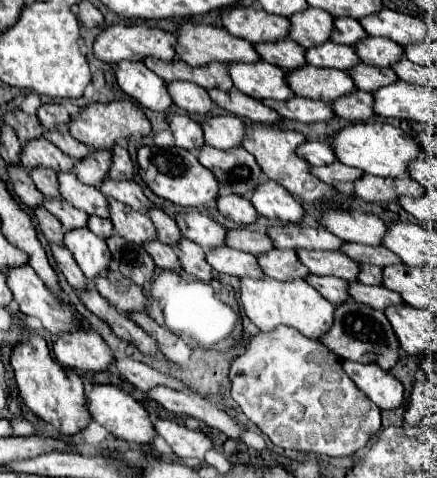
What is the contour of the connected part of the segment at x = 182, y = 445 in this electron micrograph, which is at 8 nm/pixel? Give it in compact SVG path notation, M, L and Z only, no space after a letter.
M156 419L154 425L158 435L168 441L172 451L180 459L204 461L206 451L212 449L212 441L202 431L192 431L186 429L184 425L178 425L176 421L162 421L162 419Z

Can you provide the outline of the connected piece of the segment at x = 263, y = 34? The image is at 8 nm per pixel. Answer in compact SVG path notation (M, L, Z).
M232 5L222 13L220 19L226 31L250 43L286 39L290 27L290 21L286 17L270 15L266 11L256 11L254 7L244 5Z

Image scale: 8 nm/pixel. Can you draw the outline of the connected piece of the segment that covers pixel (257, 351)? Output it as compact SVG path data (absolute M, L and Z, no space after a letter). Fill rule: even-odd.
M278 325L272 331L258 331L250 337L244 353L230 361L228 377L232 383L232 399L240 405L244 415L282 449L322 453L330 457L352 455L380 429L380 409L350 381L342 369L340 357L320 345L320 341L312 341L292 327Z

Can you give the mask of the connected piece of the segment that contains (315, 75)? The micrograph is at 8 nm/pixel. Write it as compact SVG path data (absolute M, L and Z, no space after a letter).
M308 63L288 73L288 87L300 97L318 99L324 103L330 103L356 89L354 81L346 71L316 69Z

